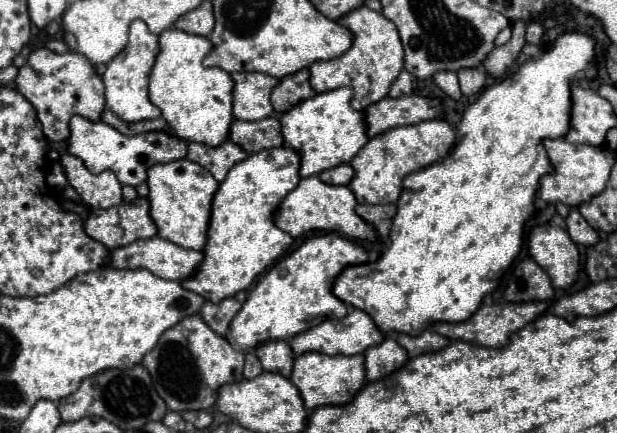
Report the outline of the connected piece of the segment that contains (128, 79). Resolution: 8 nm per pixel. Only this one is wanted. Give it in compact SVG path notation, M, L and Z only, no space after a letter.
M134 20L128 32L128 44L120 54L116 54L102 74L102 82L106 86L106 106L124 122L140 122L154 120L160 116L160 110L148 100L148 76L158 52L158 36L150 34L142 20Z

